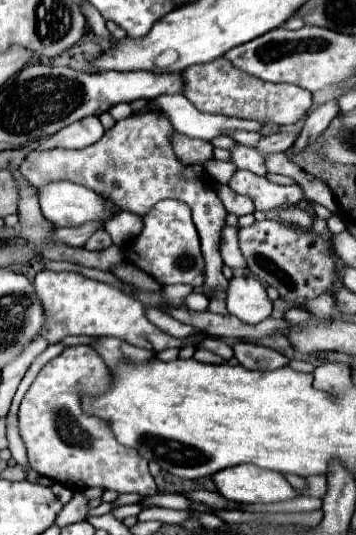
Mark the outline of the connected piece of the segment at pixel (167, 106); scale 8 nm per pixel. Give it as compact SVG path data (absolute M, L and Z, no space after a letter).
M160 95L154 103L170 117L174 129L186 137L212 141L226 131L262 131L262 123L240 117L212 115L198 111L184 95Z

